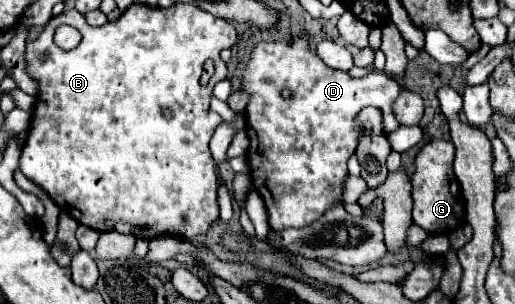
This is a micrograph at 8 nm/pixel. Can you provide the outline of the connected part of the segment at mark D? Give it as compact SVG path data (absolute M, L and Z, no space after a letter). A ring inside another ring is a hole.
M295 39L291 43L285 41L257 43L243 71L241 91L249 95L245 121L247 121L247 137L251 141L247 149L251 181L257 193L261 195L261 199L265 201L269 227L275 231L289 229L289 227L305 227L307 223L319 219L319 215L323 215L323 211L327 211L331 203L341 199L343 179L347 175L347 159L353 155L359 139L365 135L365 127L357 121L357 113L363 107L371 105L383 113L385 135L399 127L399 123L395 123L395 115L391 115L391 107L401 91L401 85L395 79L387 77L381 71L371 71L361 79L355 79L345 71L335 71L327 67L315 51L311 51L307 39ZM283 89L293 91L291 99L281 97ZM261 127L281 127L281 131L287 135L287 149L275 133Z

